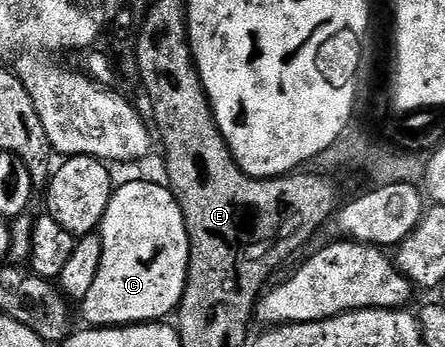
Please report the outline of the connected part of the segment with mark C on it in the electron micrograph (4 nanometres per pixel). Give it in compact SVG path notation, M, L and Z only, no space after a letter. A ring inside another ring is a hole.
M163 182L160 183L124 183L113 190L110 205L98 228L102 241L98 277L94 277L94 285L90 285L90 293L86 293L82 301L84 323L93 328L164 321L169 318L168 314L171 316L180 306L188 280L190 241L180 203L171 190Z

